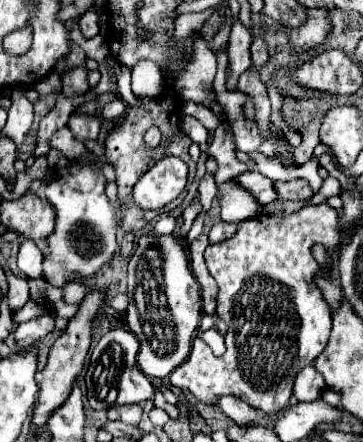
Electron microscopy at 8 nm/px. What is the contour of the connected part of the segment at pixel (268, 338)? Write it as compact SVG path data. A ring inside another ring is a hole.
M306 205L298 213L278 219L272 215L258 215L240 223L238 233L216 245L208 245L204 259L208 271L218 283L218 315L228 325L226 331L226 353L222 357L212 355L210 347L196 336L188 359L170 375L170 383L178 389L188 389L198 401L206 405L218 405L220 397L234 395L252 407L266 413L280 411L292 397L294 377L298 371L308 367L326 347L330 337L332 319L330 307L322 293L314 285L314 273L322 271L312 257L312 243L320 243L331 255L337 254L342 243L342 233L336 231L338 213L328 205Z

